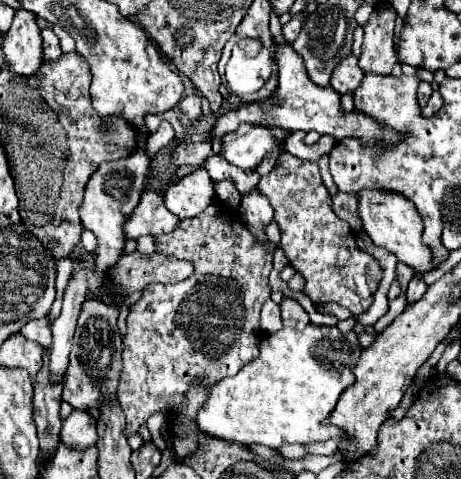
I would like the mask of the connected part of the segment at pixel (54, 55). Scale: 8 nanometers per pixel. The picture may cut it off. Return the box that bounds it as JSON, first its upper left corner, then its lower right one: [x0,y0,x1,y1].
[42,29,62,61]

